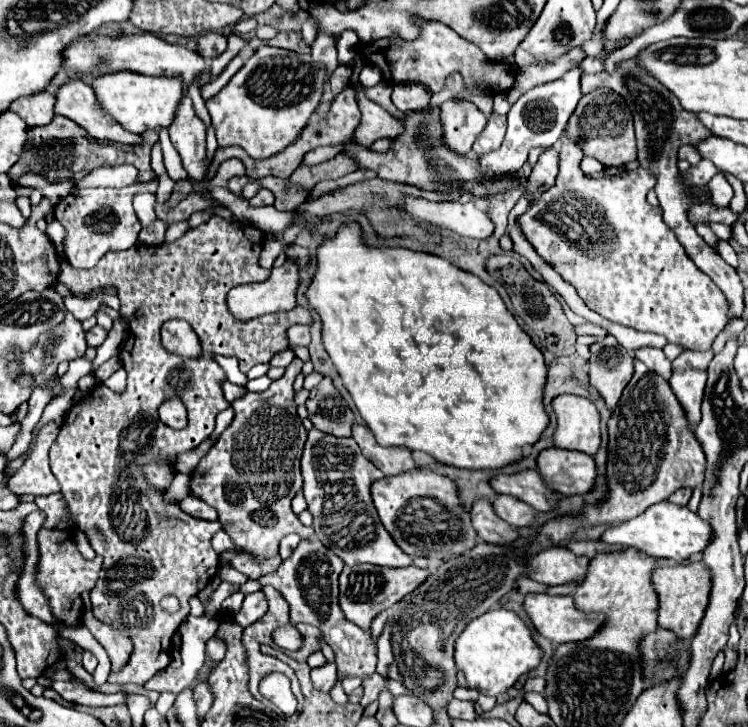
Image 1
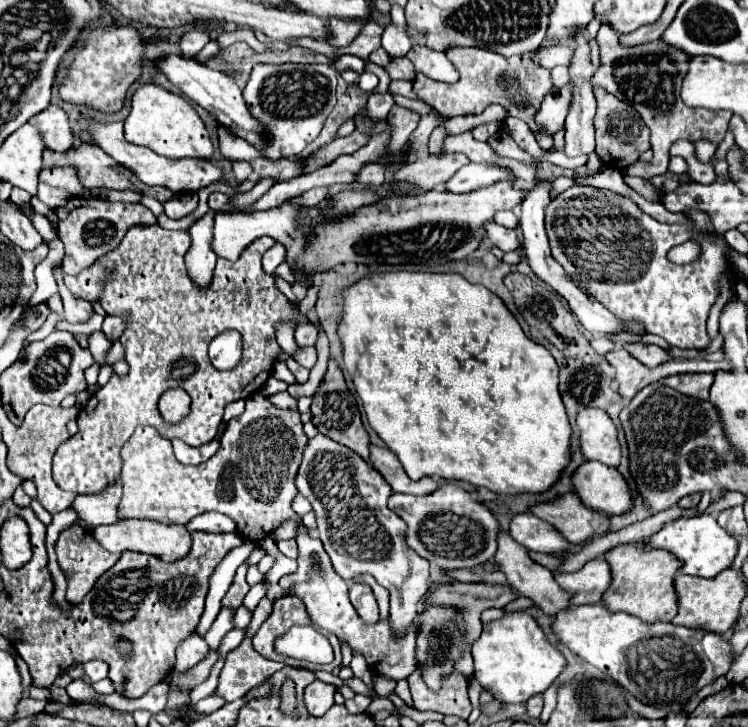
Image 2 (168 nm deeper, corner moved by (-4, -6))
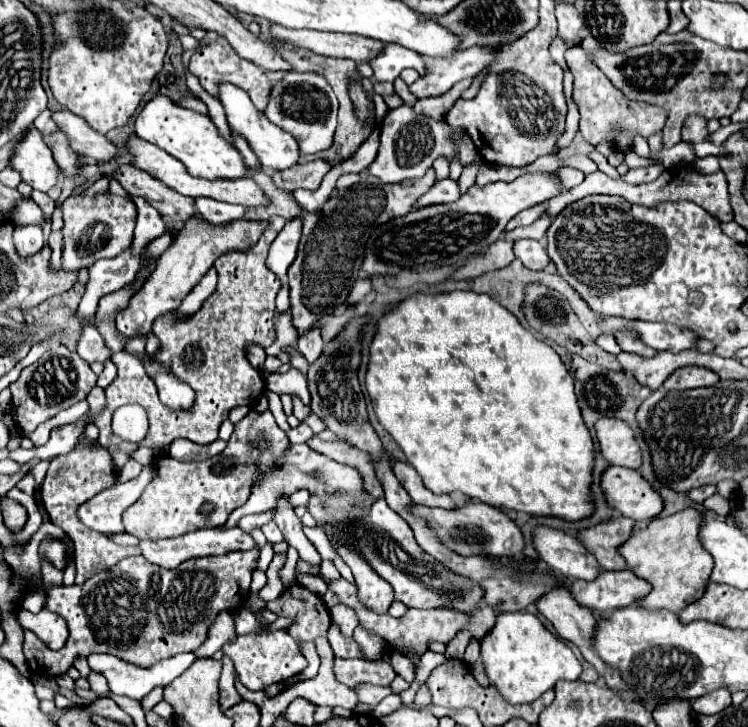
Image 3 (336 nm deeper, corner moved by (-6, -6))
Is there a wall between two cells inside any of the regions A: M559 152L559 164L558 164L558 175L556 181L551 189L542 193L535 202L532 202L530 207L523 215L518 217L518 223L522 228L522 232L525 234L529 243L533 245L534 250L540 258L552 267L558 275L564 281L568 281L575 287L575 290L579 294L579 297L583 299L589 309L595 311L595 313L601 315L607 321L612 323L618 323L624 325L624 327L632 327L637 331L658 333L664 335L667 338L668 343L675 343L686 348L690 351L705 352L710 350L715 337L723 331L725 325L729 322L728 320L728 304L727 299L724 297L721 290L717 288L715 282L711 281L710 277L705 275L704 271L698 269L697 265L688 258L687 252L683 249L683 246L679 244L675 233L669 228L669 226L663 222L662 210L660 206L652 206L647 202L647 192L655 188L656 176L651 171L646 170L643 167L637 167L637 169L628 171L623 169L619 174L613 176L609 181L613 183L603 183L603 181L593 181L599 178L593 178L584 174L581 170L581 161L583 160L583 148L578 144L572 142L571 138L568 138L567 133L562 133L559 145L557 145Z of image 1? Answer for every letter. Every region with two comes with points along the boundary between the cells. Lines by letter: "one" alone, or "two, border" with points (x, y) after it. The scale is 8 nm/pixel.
A: one

